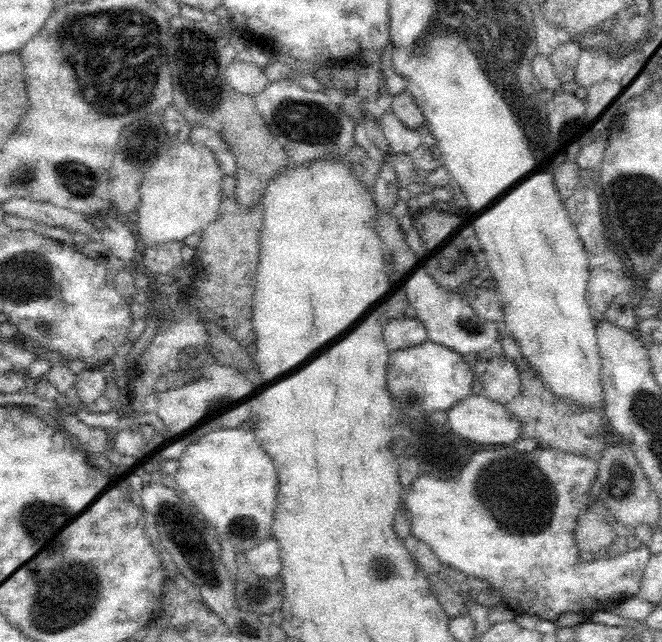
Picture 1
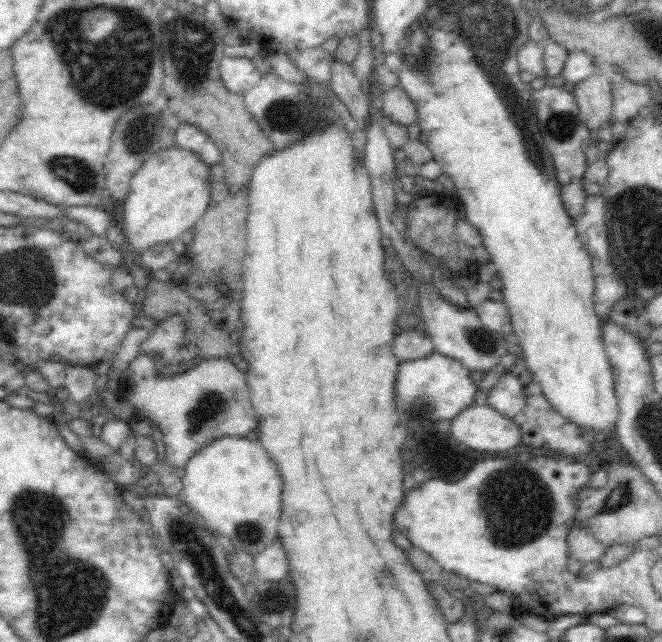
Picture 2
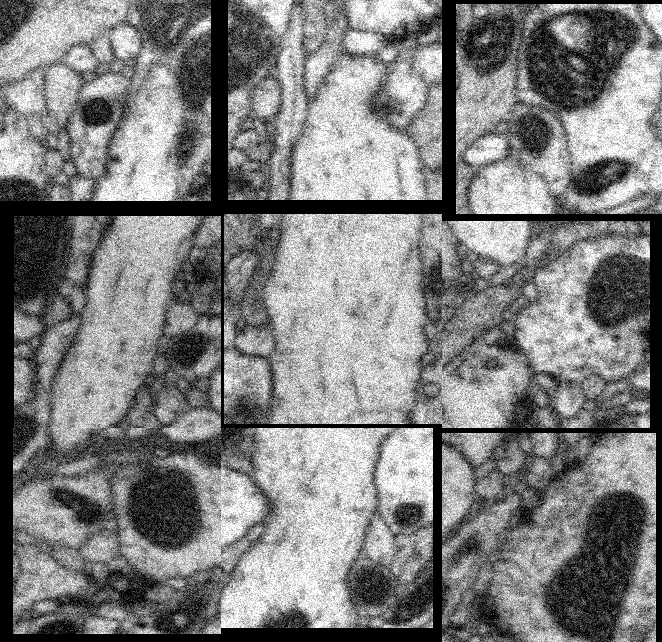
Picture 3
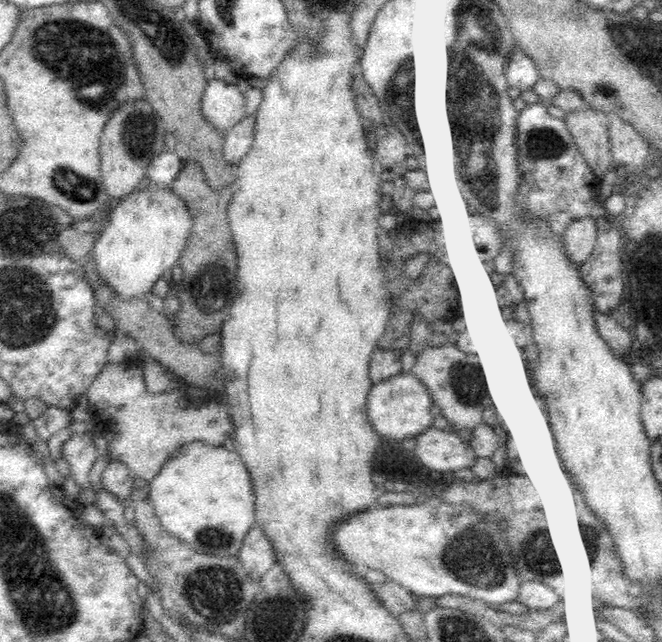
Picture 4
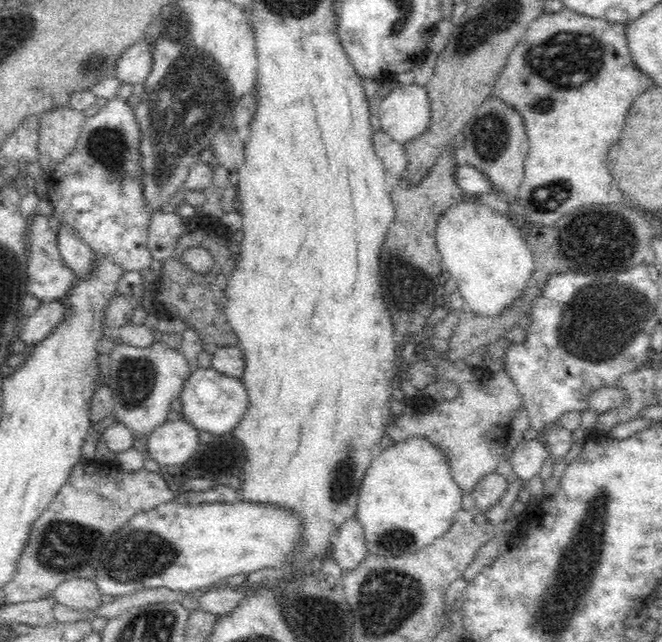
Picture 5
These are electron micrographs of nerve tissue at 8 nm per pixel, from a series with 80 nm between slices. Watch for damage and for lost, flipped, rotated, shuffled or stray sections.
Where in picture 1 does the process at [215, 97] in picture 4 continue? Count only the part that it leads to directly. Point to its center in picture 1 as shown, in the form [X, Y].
[244, 76]

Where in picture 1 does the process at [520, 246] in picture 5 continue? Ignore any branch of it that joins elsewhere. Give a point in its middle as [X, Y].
[181, 193]

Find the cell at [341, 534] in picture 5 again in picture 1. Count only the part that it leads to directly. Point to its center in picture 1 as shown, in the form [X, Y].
[264, 560]

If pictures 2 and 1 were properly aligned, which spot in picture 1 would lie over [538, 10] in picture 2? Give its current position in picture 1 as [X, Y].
[544, 17]

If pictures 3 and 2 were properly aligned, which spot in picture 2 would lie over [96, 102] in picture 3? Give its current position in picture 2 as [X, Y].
[555, 115]

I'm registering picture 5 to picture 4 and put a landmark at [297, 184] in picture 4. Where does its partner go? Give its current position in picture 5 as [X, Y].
[323, 184]

